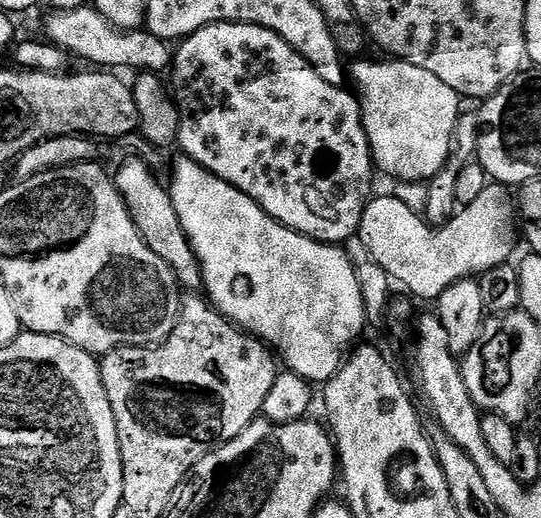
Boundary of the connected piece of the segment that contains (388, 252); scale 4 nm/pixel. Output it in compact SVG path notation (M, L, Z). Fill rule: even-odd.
M490 182L477 199L467 203L446 225L433 227L393 194L377 195L369 199L363 210L357 233L389 278L395 283L408 282L416 297L434 302L450 284L479 277L512 260L516 240L520 238L518 204L509 187Z

